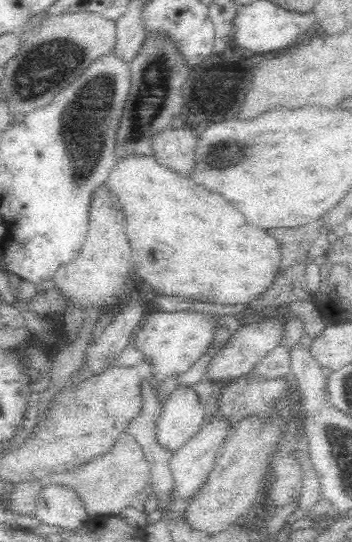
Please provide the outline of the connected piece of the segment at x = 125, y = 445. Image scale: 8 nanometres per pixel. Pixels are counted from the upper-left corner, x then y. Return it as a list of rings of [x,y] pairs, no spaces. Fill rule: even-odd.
[[[127,431],[121,434],[117,445],[114,446],[109,453],[97,455],[83,465],[65,469],[61,473],[51,473],[48,482],[76,489],[92,517],[99,514],[107,515],[107,513],[117,516],[125,507],[130,507],[137,494],[148,492],[151,467],[145,459],[144,449],[141,449],[141,445],[137,443],[132,433]]]

